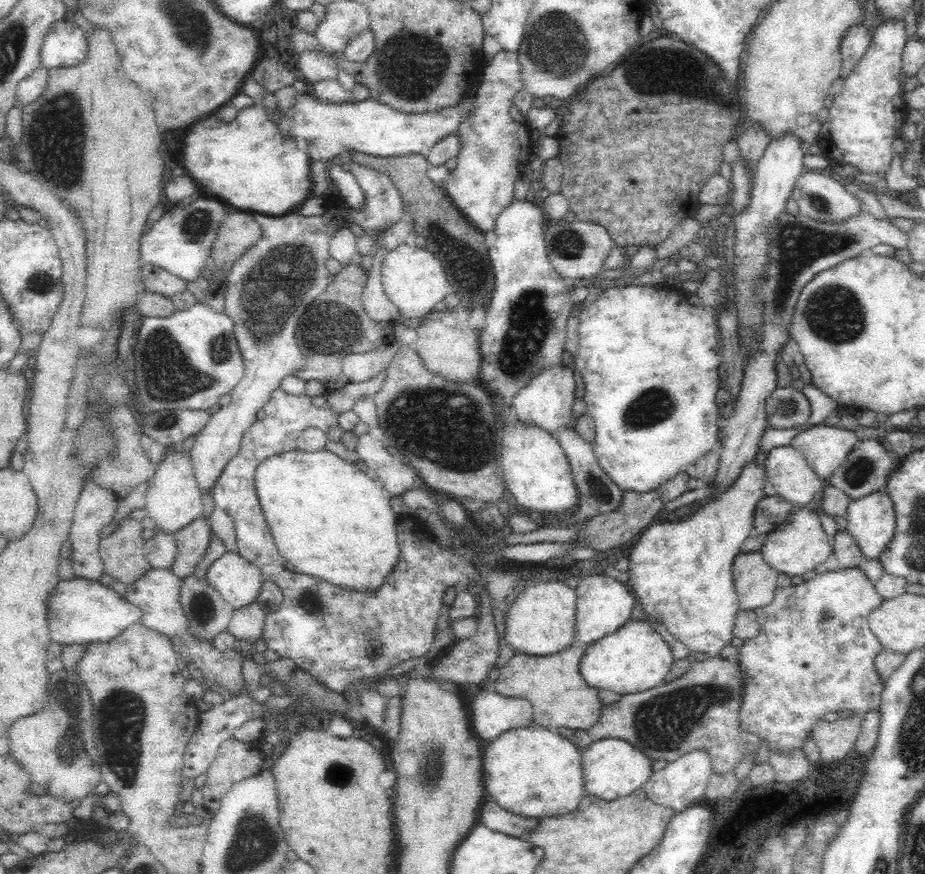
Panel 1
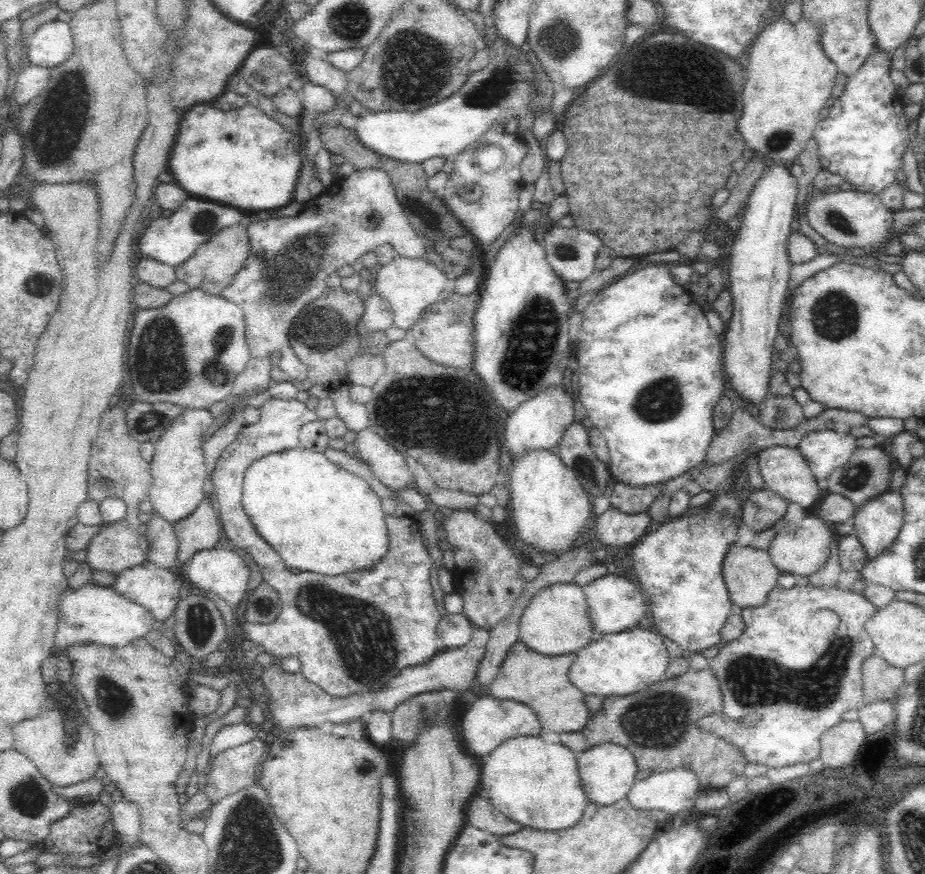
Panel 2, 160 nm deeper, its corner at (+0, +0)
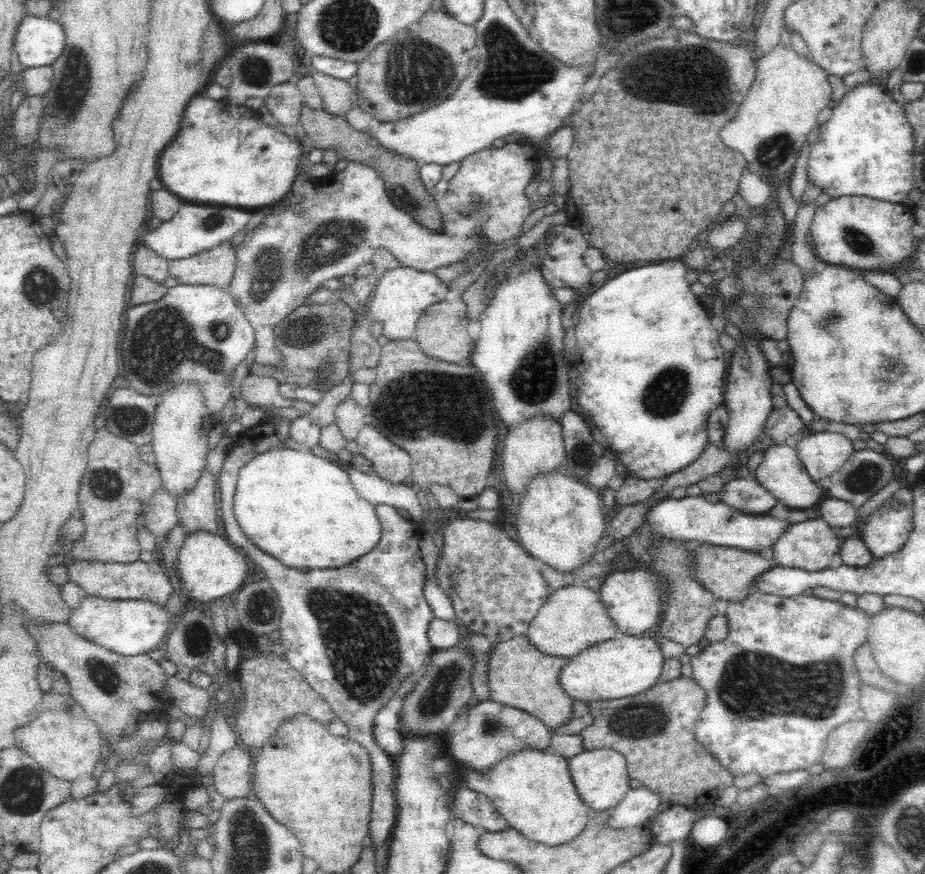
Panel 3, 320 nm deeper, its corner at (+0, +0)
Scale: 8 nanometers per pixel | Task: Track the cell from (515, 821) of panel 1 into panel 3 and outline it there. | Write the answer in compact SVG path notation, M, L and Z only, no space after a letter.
M468 787L456 790L452 811L454 817L461 818L472 826L481 826L488 832L500 832L509 827L487 796Z

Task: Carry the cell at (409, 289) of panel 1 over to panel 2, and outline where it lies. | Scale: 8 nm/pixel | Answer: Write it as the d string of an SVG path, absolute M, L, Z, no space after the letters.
M397 256L386 266L378 266L376 272L376 293L388 301L392 307L394 318L392 326L400 328L410 334L412 326L422 316L423 310L438 302L442 297L440 293L451 287L451 280L446 276L434 259L410 259Z

